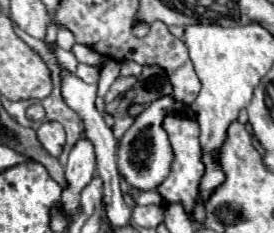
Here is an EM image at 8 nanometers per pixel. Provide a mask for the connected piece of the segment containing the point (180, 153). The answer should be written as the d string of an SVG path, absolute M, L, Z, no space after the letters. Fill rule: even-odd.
M175 113L175 115L167 115L163 119L163 129L167 131L171 147L173 147L173 163L171 163L169 177L157 187L157 193L161 195L163 203L167 203L167 205L181 203L185 207L185 211L189 215L193 215L199 181L203 177L203 171L205 171L205 167L203 167L203 149L199 147L199 125L195 123L193 117L189 117L185 113Z

